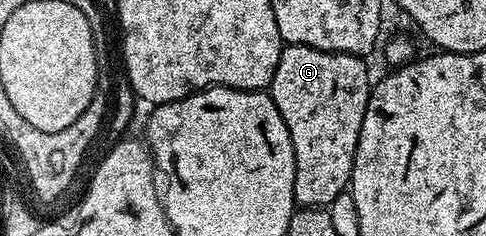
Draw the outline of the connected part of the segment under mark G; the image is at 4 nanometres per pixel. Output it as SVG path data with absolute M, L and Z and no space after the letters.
M290 44L281 49L279 66L267 91L291 134L295 154L295 201L302 208L325 208L350 187L359 130L363 126L363 114L371 91L371 79L365 63L359 56L315 50L302 44Z

